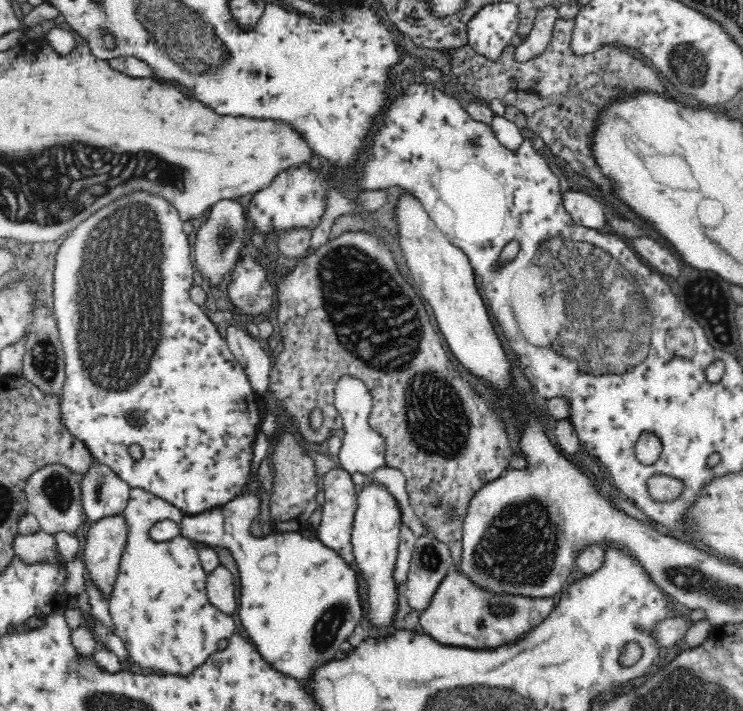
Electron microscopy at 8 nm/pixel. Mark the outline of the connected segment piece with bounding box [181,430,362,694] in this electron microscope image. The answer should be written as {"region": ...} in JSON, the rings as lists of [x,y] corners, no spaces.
{"region":[[[262,430],[257,431],[250,449],[252,449],[252,458],[248,466],[248,480],[244,482],[240,490],[243,493],[236,494],[235,498],[226,504],[219,505],[219,508],[198,515],[185,514],[181,523],[182,535],[199,545],[228,549],[240,571],[238,618],[246,630],[248,640],[256,646],[256,653],[268,662],[270,669],[286,678],[290,676],[298,680],[306,691],[313,694],[317,687],[312,682],[314,672],[336,658],[334,652],[340,650],[340,644],[352,634],[361,617],[362,605],[358,597],[358,581],[355,571],[342,562],[336,552],[322,545],[310,528],[301,533],[272,530],[260,538],[251,534],[250,526],[259,517],[262,504],[262,494],[258,494],[262,492],[262,480],[258,478],[260,476],[258,470],[270,452],[269,435]]]}

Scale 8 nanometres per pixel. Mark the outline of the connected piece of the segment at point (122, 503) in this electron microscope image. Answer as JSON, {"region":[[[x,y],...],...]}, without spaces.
{"region":[[[92,465],[82,477],[82,499],[90,523],[121,516],[130,502],[131,486],[108,465]]]}

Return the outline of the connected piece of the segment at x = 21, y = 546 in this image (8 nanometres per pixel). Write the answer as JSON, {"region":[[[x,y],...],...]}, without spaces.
{"region":[[[42,530],[35,534],[20,534],[19,532],[19,534],[13,539],[12,546],[15,554],[21,556],[22,561],[26,561],[26,563],[41,562],[52,558],[54,562],[54,560],[58,560],[60,556],[64,558],[63,555],[60,554],[59,547],[53,540],[53,536]]]}

